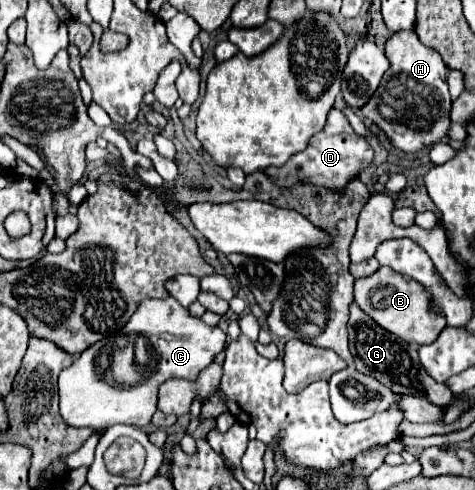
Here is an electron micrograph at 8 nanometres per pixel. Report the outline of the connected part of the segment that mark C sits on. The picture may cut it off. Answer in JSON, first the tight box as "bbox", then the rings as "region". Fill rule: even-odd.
{"bbox":[58,299,226,433],"region":[[[148,299],[142,301],[138,311],[130,317],[128,325],[110,341],[104,343],[104,355],[98,351],[98,343],[80,353],[74,363],[64,369],[58,377],[60,391],[60,415],[70,427],[92,427],[96,433],[104,433],[108,427],[116,423],[148,427],[152,423],[152,415],[156,411],[158,401],[158,385],[168,379],[186,379],[196,381],[198,375],[214,361],[216,353],[222,353],[226,347],[226,333],[220,327],[208,327],[202,319],[194,319],[188,309],[178,305],[176,299]],[[98,355],[102,355],[102,369]]]}

